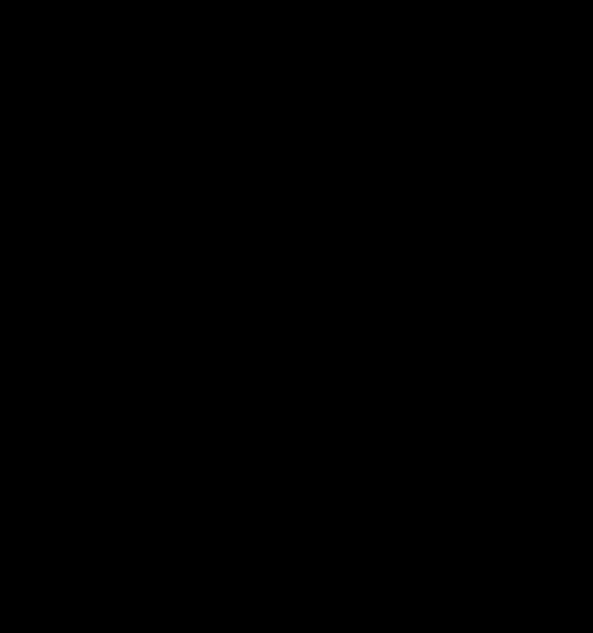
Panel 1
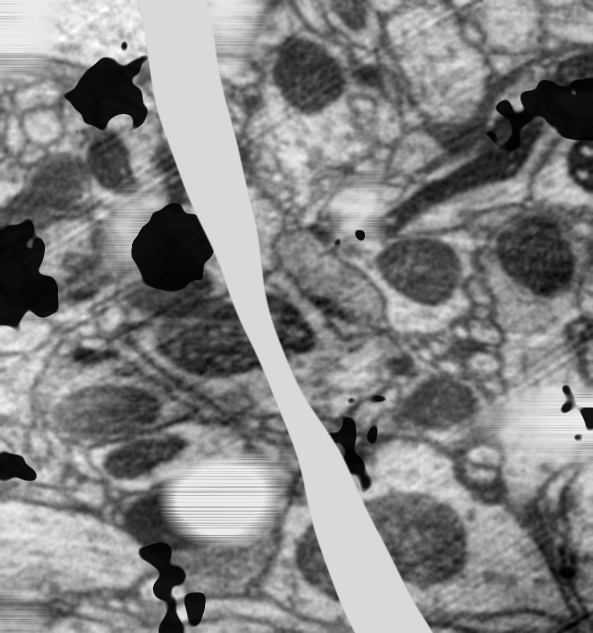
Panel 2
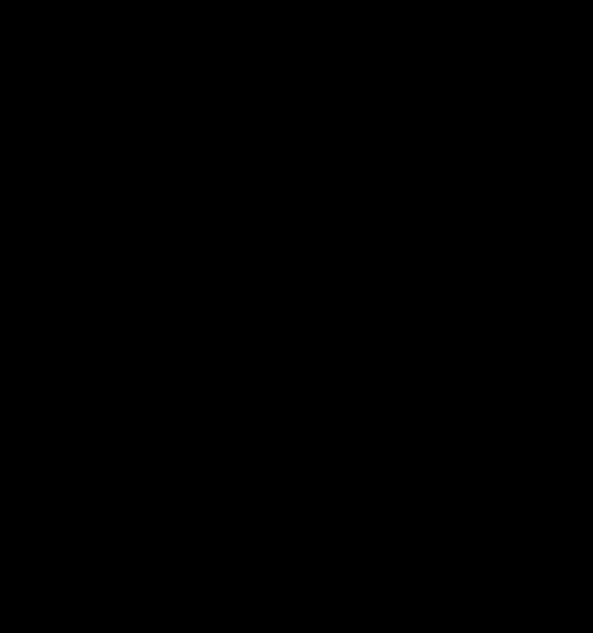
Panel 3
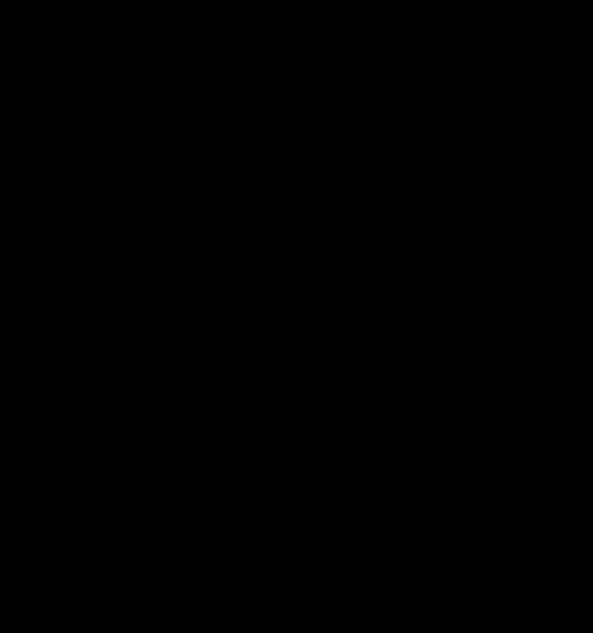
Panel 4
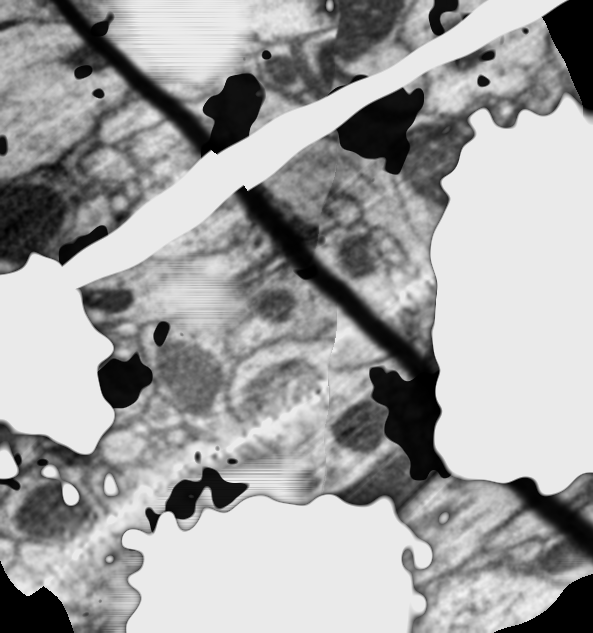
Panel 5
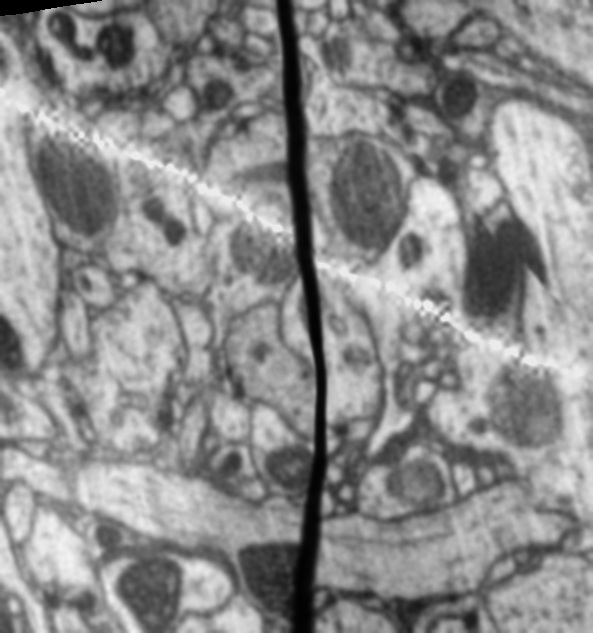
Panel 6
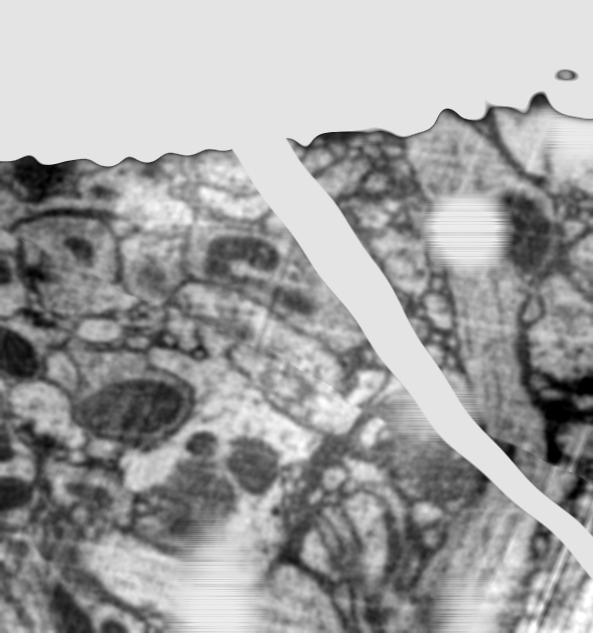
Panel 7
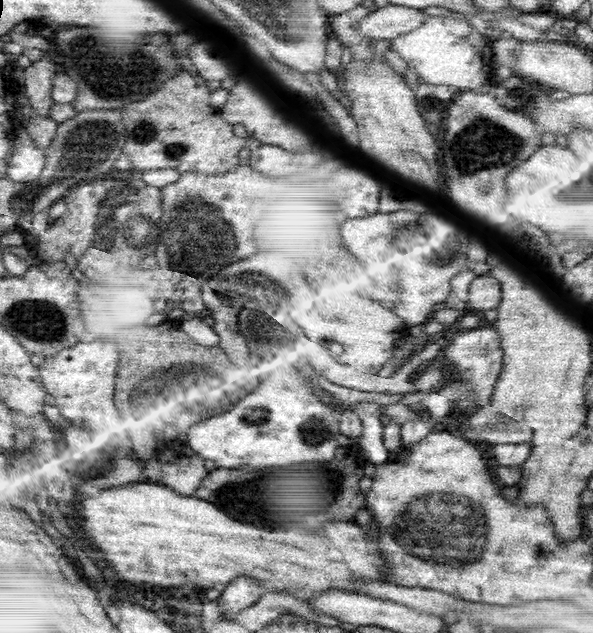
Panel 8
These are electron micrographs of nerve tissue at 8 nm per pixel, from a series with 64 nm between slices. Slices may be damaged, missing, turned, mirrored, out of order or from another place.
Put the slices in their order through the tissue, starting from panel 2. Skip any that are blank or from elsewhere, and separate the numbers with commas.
2, 8, 6, 5, 7

